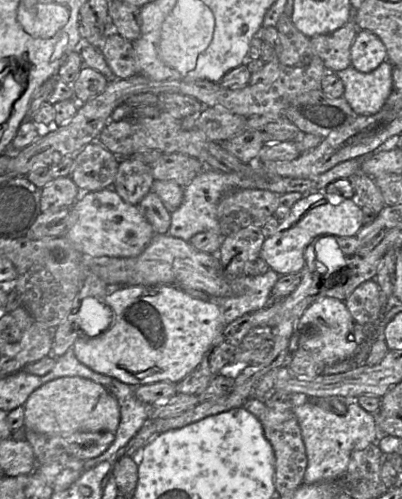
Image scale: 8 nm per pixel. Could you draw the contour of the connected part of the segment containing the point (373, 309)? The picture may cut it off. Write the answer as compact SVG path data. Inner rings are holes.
M374 279L363 282L344 301L355 323L372 325L382 314L386 298Z

